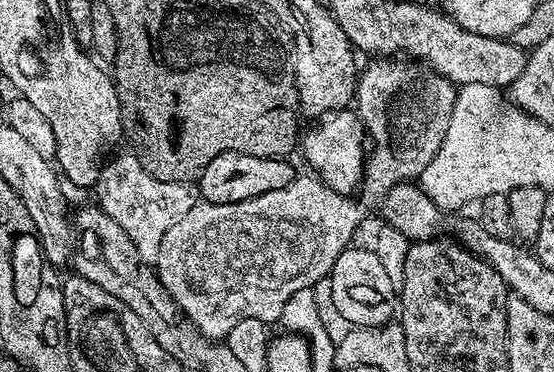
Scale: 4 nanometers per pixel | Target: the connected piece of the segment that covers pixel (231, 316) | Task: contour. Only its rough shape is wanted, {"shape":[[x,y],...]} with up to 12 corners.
{"shape":[[315,175],[166,230],[156,277],[223,341],[279,321],[353,243]]}

